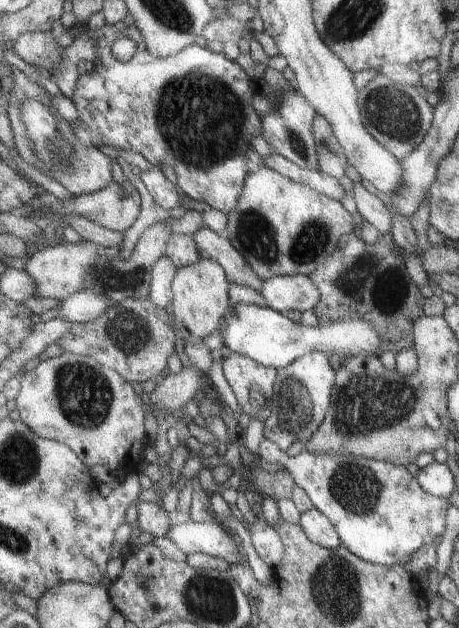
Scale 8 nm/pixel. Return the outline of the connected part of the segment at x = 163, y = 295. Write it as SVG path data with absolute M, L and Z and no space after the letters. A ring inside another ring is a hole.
M164 255L153 266L151 291L149 294L153 304L168 308L173 299L173 280L181 269L168 255Z

